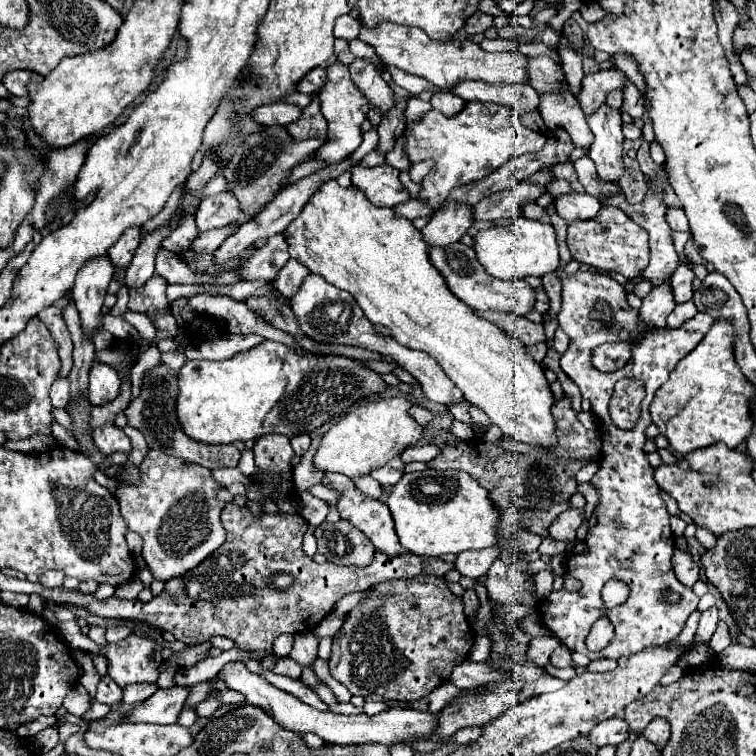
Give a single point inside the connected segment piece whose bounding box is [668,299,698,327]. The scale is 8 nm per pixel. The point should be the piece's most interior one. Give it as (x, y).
(683, 311)

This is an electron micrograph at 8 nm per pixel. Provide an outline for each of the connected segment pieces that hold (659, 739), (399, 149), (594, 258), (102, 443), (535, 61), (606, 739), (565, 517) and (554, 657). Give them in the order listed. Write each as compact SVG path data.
M652 719L642 735L662 749L670 739L670 723L666 723L666 719Z
M404 135L396 141L394 149L386 155L386 163L388 165L396 165L400 171L408 171L410 169L412 163L410 163L410 159L406 155L406 137Z
M604 205L594 219L568 225L568 249L572 257L590 267L604 271L618 271L626 279L636 277L648 263L648 235L618 207Z
M110 423L94 429L92 439L94 439L94 445L98 447L98 451L100 451L104 457L110 457L110 455L114 455L114 453L130 455L130 451L132 451L130 439L128 439L116 425L110 425Z
M530 57L530 85L540 93L562 93L566 89L566 75L562 65L550 57Z
M612 717L612 719L606 719L606 721L598 723L590 731L590 735L588 735L588 739L596 747L602 747L602 745L618 745L626 737L628 737L628 723L624 719L618 719L618 717Z
M566 509L558 515L558 519L550 527L550 539L574 543L576 529L584 523L584 509Z
M560 645L560 647L554 649L554 653L550 655L550 663L552 663L554 667L570 667L570 665L572 665L570 655L572 655L572 653L570 653L564 645Z

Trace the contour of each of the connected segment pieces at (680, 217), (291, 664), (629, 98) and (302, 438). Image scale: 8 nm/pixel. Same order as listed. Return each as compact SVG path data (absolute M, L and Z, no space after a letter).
M670 207L666 211L666 221L672 227L672 231L688 231L688 219L686 219L686 215L684 215L682 209Z
M278 657L278 661L276 661L276 665L274 665L274 669L272 669L272 671L274 671L274 673L278 673L278 675L300 677L302 667L300 667L292 657Z
M630 83L630 85L624 89L624 105L622 105L622 111L628 113L628 115L634 117L634 119L642 117L642 113L644 113L642 93L640 93L640 89L638 89L634 83Z
M296 435L296 437L290 439L292 449L296 451L296 455L304 455L304 453L308 451L311 441L312 439L310 439L310 435Z

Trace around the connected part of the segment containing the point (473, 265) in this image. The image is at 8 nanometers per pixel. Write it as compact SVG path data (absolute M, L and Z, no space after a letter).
M460 241L452 243L444 249L440 249L440 247L430 249L430 261L446 279L448 289L458 299L462 299L466 305L470 305L472 309L502 311L502 313L514 313L514 315L522 315L522 317L534 309L536 295L534 295L534 289L526 281L518 281L518 279L516 281L502 281L502 279L490 277L490 273L482 267L482 263L478 263L476 251Z

